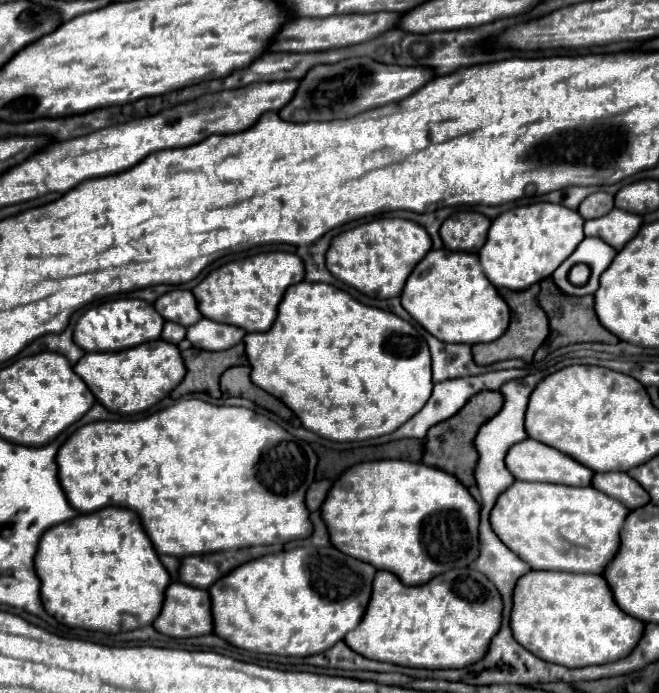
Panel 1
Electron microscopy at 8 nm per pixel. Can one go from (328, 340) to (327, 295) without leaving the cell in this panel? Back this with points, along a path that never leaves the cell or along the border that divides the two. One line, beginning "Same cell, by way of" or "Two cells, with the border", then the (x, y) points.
Same cell, by way of (325, 321)

